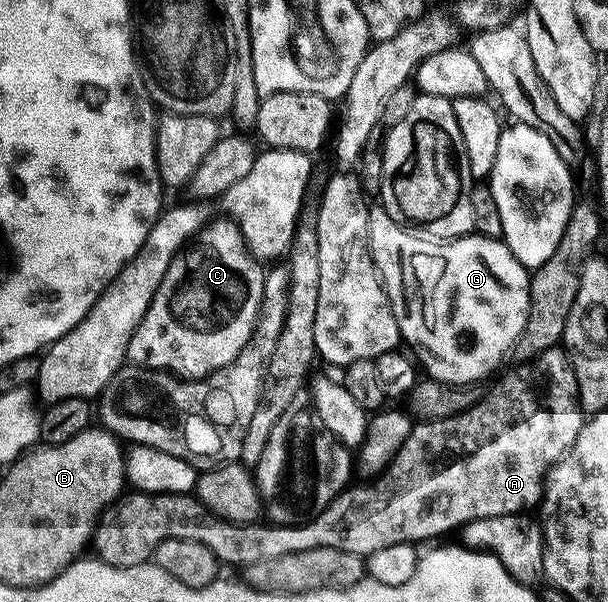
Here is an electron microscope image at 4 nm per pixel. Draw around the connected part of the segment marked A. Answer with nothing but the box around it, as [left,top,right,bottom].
[91,348,583,567]

